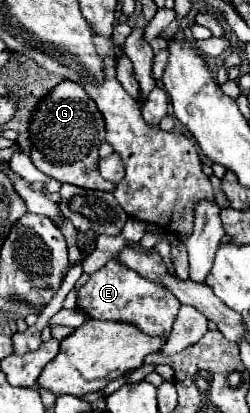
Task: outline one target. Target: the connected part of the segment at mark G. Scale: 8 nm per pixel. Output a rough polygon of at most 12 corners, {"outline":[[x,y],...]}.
{"outline":[[62,81],[30,121],[44,175],[112,191],[98,173],[106,127],[82,85]]}

